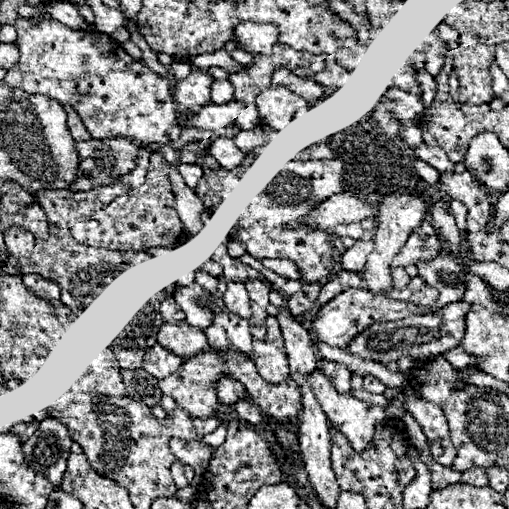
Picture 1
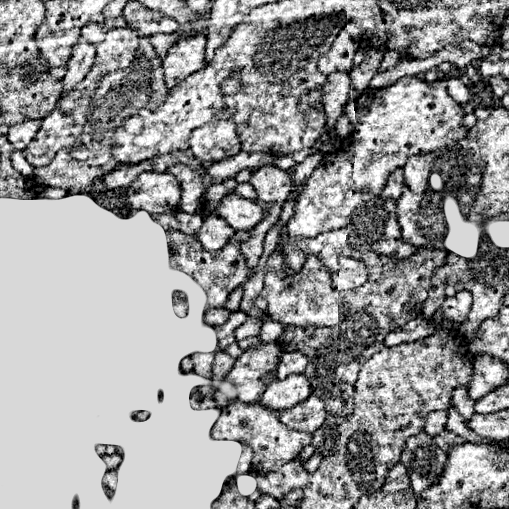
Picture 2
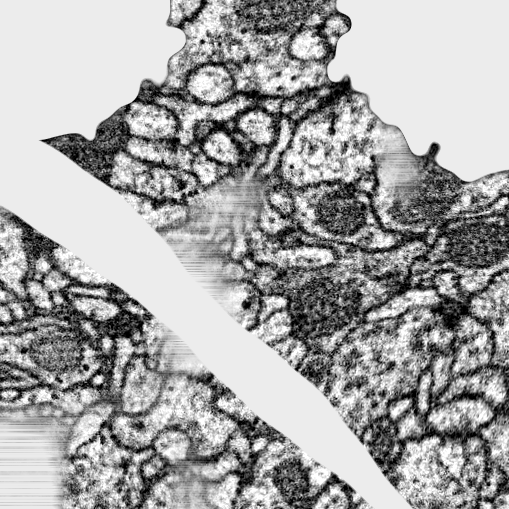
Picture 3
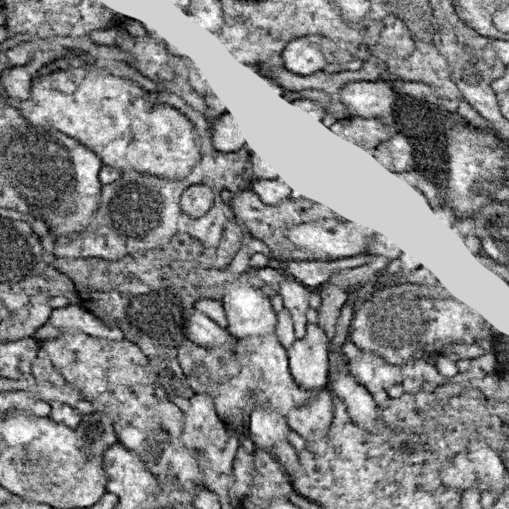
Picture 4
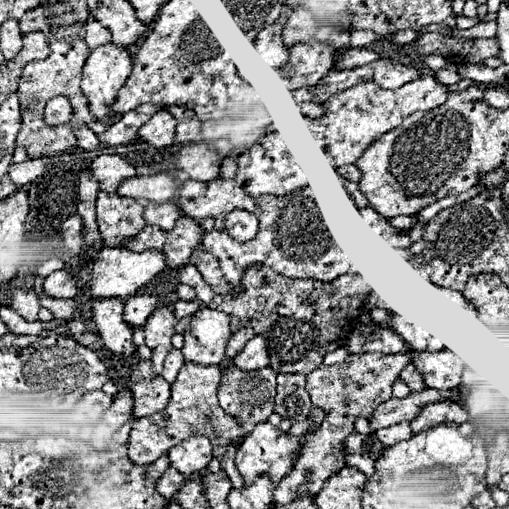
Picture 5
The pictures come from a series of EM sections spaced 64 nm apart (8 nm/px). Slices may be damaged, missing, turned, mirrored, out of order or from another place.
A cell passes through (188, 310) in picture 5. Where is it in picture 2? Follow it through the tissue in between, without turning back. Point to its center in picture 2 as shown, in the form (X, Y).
(225, 335)

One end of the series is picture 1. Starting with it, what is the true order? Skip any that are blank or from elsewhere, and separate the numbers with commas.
1, 2, 3, 4, 5

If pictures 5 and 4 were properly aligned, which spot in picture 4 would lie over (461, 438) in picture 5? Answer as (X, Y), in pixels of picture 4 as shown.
(3, 423)

